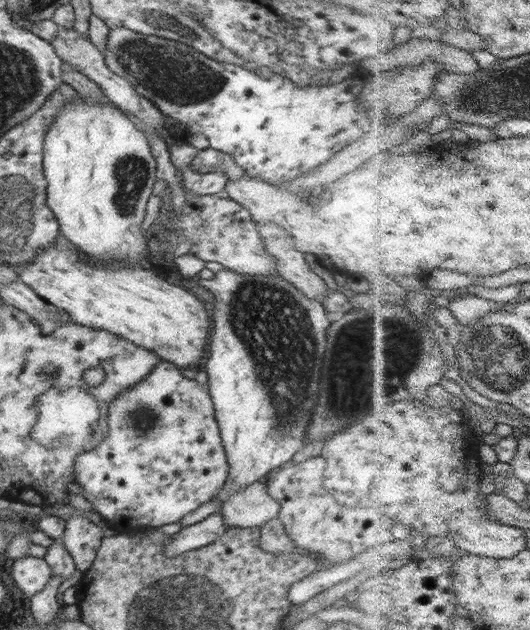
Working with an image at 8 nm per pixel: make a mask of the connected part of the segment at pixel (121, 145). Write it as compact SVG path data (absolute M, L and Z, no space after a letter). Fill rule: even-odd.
M78 97L62 106L43 141L47 207L56 216L59 234L93 262L107 266L112 261L139 261L150 236L142 235L146 205L153 194L157 164L142 129L115 105Z

